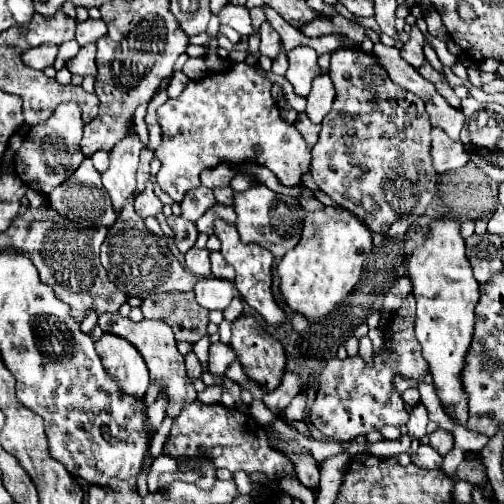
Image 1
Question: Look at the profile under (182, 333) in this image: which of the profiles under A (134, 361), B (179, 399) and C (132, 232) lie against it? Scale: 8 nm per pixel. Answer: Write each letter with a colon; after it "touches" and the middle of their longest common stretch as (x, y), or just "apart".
A: apart
B: touches (165, 323)
C: touches (167, 292)

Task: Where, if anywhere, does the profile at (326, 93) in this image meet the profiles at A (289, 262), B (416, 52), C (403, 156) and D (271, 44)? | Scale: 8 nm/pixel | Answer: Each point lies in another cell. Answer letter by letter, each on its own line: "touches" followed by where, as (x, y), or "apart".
A: apart
B: apart
C: touches (333, 98)
D: apart

